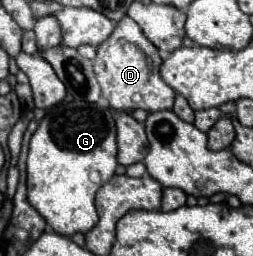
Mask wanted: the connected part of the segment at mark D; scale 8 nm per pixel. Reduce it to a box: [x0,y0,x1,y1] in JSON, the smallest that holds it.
[93,16,175,112]

